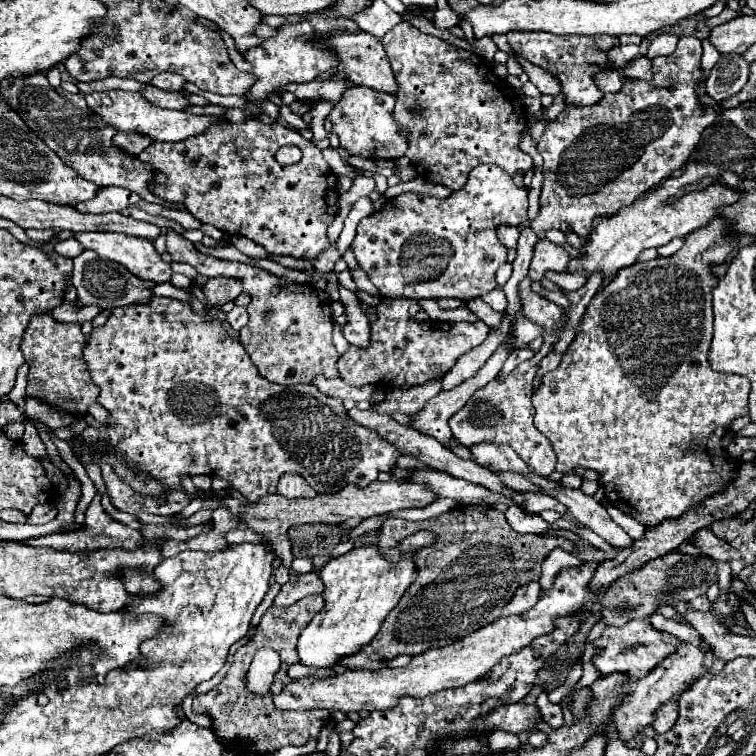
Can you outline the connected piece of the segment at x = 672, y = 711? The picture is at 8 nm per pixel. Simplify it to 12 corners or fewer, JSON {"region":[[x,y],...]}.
{"region":[[666,705],[654,721],[656,733],[666,733],[676,725],[678,705]]}

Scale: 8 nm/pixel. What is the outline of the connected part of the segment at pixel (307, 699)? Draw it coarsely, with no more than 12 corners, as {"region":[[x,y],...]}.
{"region":[[598,563],[566,569],[524,617],[406,667],[302,677],[276,709],[388,711],[484,677],[590,601]]}

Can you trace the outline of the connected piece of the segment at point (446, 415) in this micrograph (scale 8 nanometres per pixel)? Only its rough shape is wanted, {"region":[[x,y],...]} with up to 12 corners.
{"region":[[502,343],[482,369],[440,391],[418,413],[412,427],[470,460],[469,448],[454,441],[448,419],[500,373],[512,353]]}

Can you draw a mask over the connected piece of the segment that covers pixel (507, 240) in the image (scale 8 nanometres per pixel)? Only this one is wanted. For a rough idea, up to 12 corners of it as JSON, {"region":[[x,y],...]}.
{"region":[[498,227],[498,239],[506,247],[516,247],[518,227]]}

